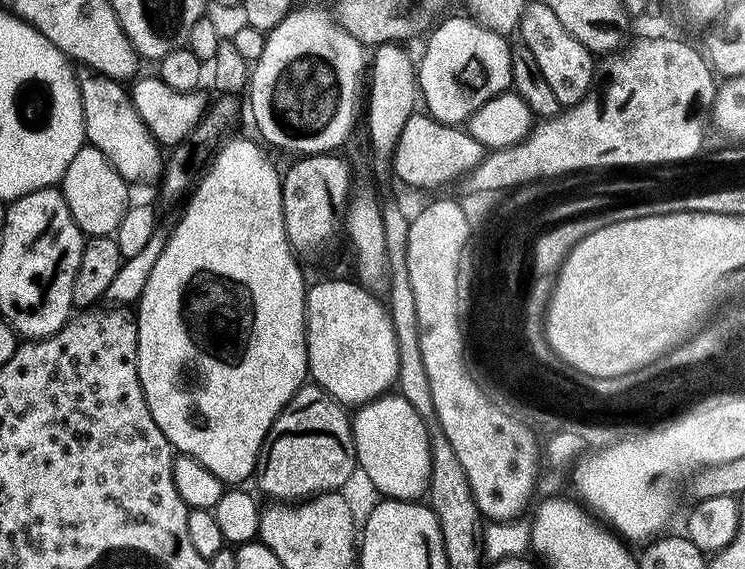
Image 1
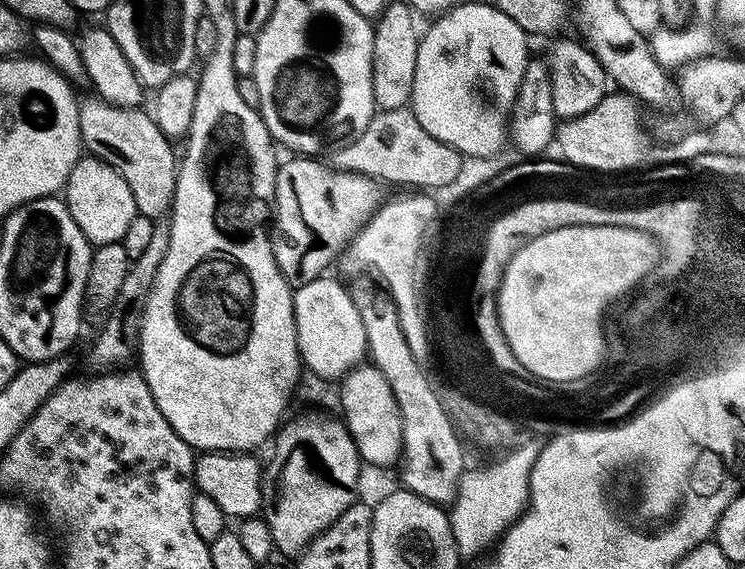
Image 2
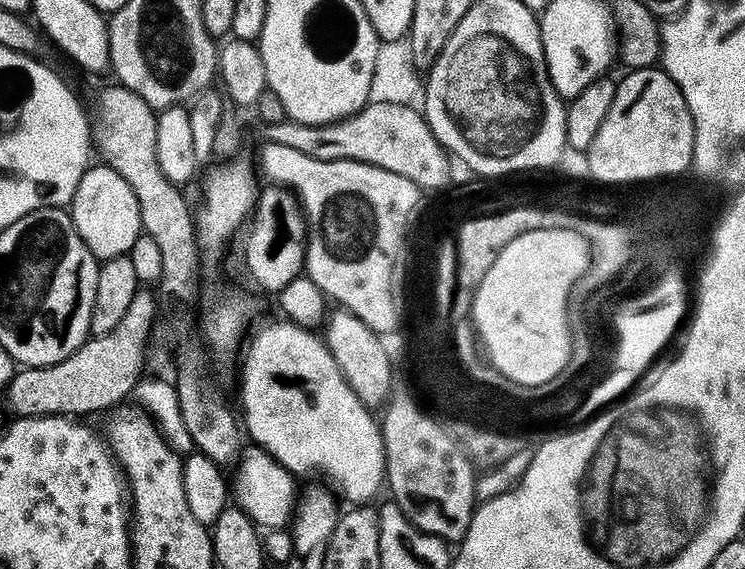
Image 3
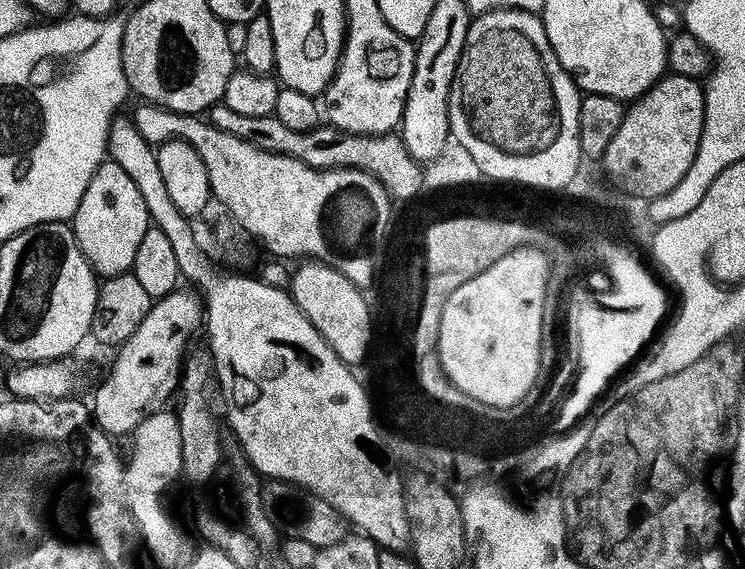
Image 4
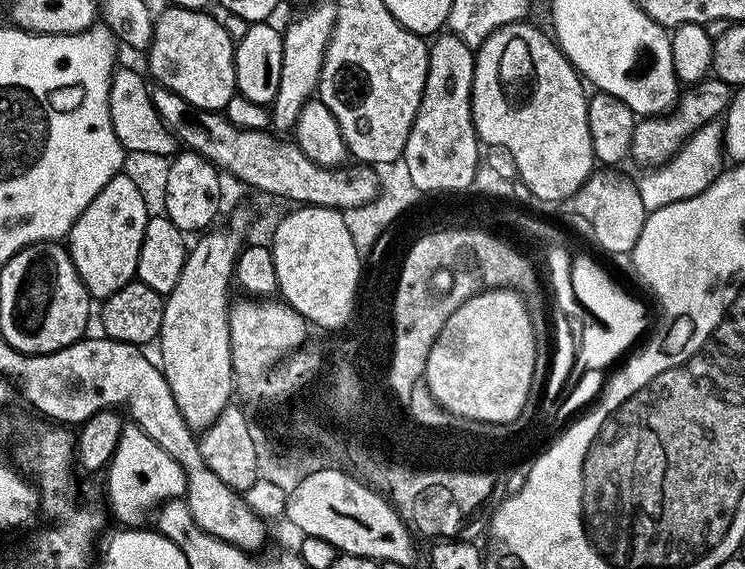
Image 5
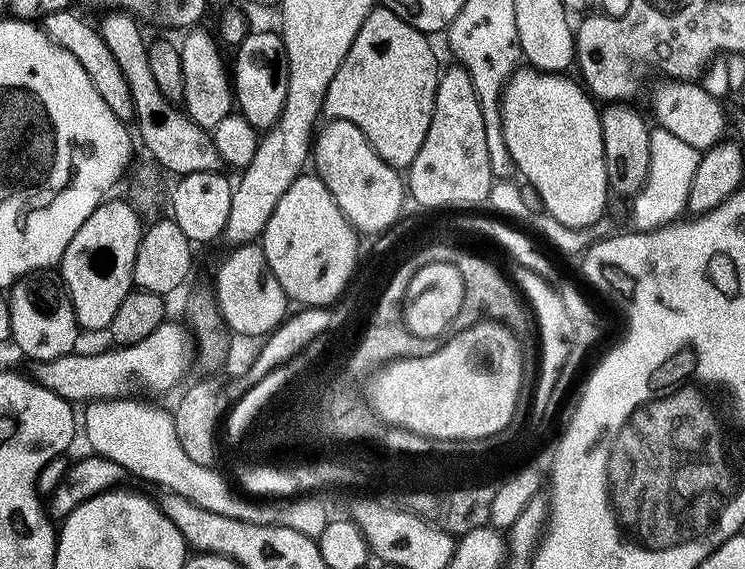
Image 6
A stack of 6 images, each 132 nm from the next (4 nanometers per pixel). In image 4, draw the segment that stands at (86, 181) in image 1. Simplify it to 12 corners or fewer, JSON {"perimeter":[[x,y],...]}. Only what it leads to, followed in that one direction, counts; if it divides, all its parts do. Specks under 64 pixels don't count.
{"perimeter":[[105,158],[70,221],[100,278],[131,269],[150,226],[137,177]]}

